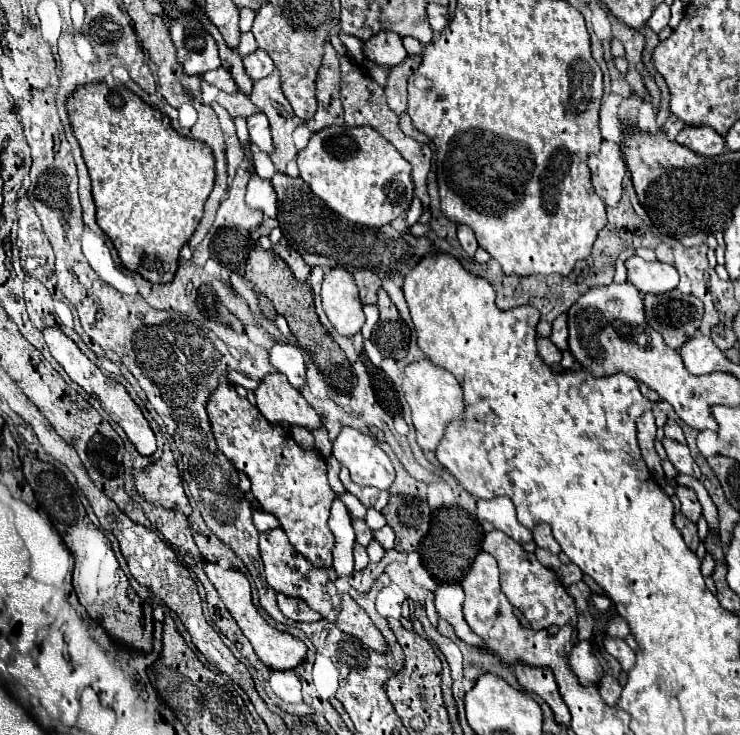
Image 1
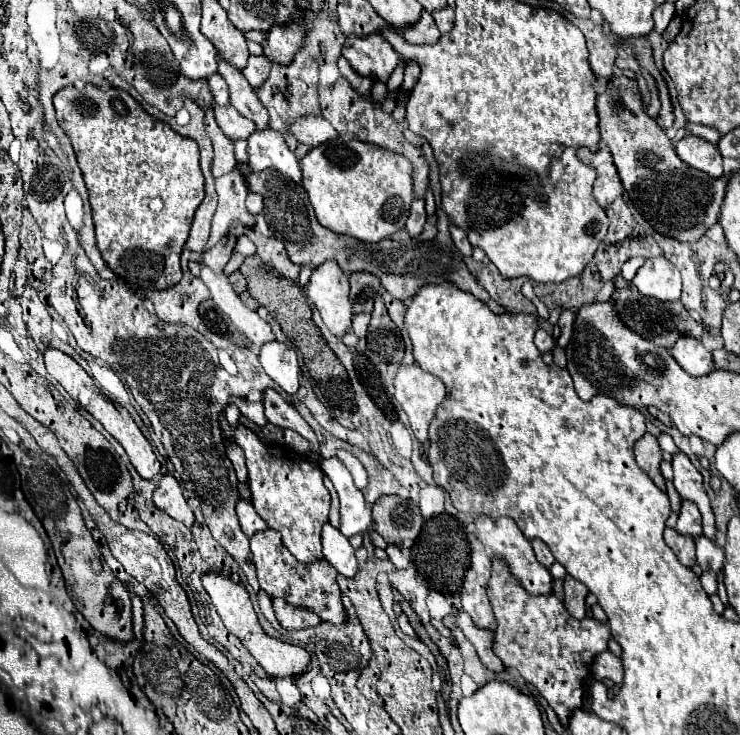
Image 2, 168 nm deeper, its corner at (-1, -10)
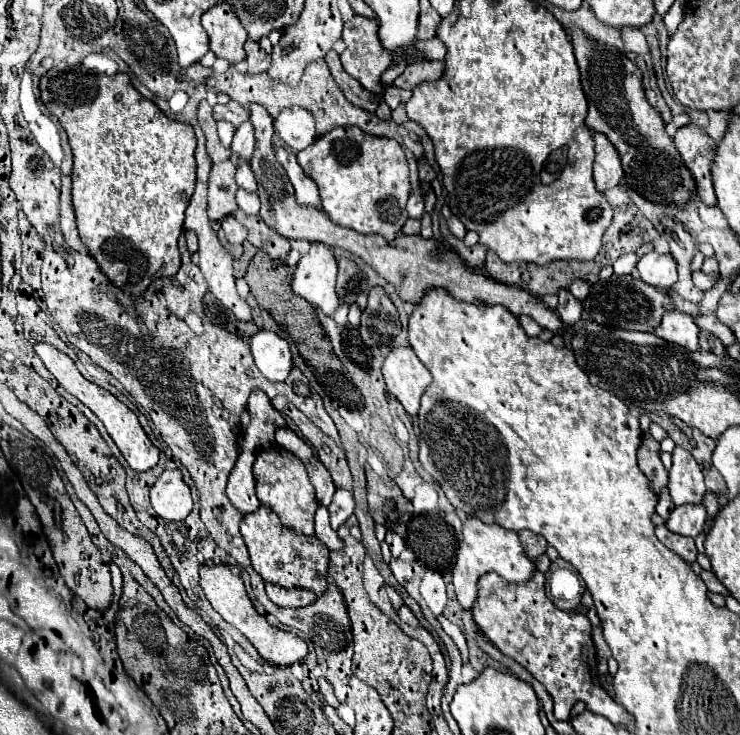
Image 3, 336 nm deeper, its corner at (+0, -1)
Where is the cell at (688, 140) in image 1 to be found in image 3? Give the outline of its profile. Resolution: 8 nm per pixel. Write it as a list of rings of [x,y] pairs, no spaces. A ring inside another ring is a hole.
[[[690,123],[676,131],[674,145],[686,169],[692,173],[696,181],[698,199],[706,205],[716,205],[716,195],[712,189],[712,175],[710,175],[710,165],[716,149],[714,139],[710,139],[704,129]]]

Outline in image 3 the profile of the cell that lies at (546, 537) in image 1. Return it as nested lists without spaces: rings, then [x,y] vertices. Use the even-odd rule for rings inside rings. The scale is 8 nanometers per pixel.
[[[518,531],[518,537],[520,537],[520,543],[524,547],[524,553],[526,557],[530,559],[536,559],[538,555],[542,555],[546,551],[546,539],[542,535],[536,535],[532,531]]]

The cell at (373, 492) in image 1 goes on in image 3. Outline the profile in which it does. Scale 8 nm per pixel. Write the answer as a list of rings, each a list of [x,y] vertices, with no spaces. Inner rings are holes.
[[[336,489],[334,499],[328,505],[328,513],[330,513],[332,529],[338,529],[338,525],[346,523],[346,519],[354,513],[354,497],[352,497],[352,493],[344,491],[344,489]]]

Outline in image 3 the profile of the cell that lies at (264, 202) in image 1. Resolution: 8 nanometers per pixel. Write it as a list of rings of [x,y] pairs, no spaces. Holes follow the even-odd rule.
[[[236,161],[236,183],[246,191],[256,191],[256,179],[250,167],[250,161]]]

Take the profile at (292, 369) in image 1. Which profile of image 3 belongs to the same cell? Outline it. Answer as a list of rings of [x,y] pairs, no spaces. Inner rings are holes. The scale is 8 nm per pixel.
[[[258,331],[250,339],[254,363],[268,381],[284,381],[292,369],[292,355],[286,339],[270,331]]]

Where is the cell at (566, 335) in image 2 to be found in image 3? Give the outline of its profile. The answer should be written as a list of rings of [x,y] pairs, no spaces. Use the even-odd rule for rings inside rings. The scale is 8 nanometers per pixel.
[[[568,289],[558,291],[558,315],[568,327],[572,327],[572,325],[576,325],[580,321],[582,303]]]

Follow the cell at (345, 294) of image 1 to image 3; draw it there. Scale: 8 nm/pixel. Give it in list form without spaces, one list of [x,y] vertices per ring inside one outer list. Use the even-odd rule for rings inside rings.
[[[310,243],[306,255],[300,257],[294,277],[292,291],[304,297],[312,307],[320,309],[324,315],[332,315],[340,305],[334,291],[338,263],[332,249],[324,243]]]

